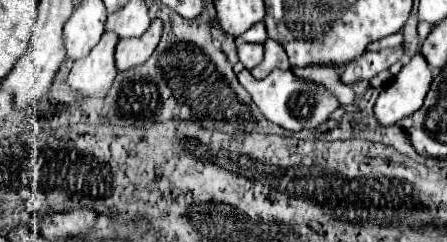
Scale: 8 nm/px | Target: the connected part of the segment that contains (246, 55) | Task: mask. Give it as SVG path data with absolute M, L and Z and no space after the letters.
M240 43L238 45L238 57L246 69L256 67L264 59L264 45L252 45L252 43Z

